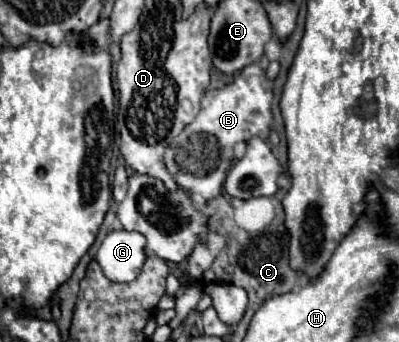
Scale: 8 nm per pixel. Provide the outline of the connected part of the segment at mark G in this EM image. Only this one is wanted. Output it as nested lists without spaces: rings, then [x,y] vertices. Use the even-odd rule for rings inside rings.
[[[111,232],[97,250],[97,262],[113,282],[131,282],[147,260],[145,236],[139,232]]]

